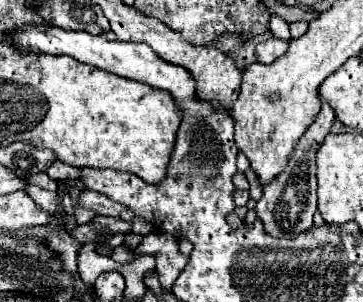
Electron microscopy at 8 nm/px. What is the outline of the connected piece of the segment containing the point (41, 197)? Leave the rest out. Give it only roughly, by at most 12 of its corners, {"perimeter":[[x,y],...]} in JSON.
{"perimeter":[[30,184],[28,196],[46,214],[58,212],[56,192],[46,192]]}

